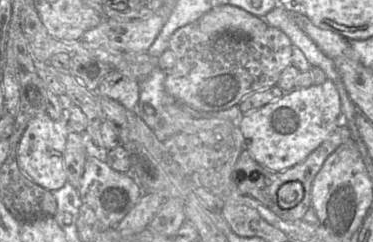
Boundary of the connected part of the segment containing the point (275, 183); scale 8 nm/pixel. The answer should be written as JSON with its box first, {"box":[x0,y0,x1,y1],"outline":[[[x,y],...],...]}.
{"box":[231,125,350,221],"outline":[[[339,125],[304,161],[280,172],[266,169],[249,154],[247,149],[244,149],[231,172],[233,186],[239,193],[256,199],[285,221],[302,220],[308,208],[312,206],[311,188],[314,178],[327,157],[350,138],[349,128]]]}

